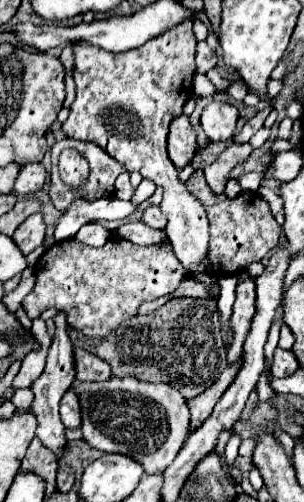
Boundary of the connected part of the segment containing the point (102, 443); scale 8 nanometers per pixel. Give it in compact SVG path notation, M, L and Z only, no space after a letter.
M109 378L101 384L73 382L81 400L85 442L105 454L123 454L145 466L145 474L163 472L189 436L189 408L169 384L145 384L133 378Z

